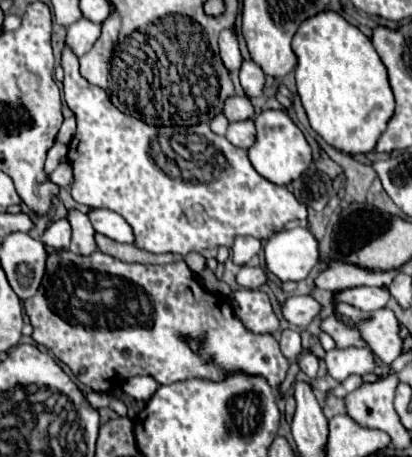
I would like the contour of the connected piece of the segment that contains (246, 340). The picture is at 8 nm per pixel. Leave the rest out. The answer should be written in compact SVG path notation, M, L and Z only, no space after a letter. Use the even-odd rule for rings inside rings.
M53 251L49 257L47 257L47 271L45 271L45 277L43 277L43 283L37 291L37 295L33 295L31 299L25 301L25 311L31 319L31 325L33 325L33 339L43 345L45 349L49 349L59 361L63 361L75 375L81 383L93 387L95 391L101 391L101 393L109 393L117 387L121 387L127 379L131 377L137 377L137 375L149 375L153 377L157 383L161 385L171 385L171 383L177 383L177 381L187 381L187 379L207 379L207 381L223 381L227 375L237 375L237 373L245 373L245 375L259 375L263 379L267 379L269 387L271 389L277 389L281 385L281 381L285 379L287 375L287 359L285 355L281 353L279 349L279 341L273 337L273 335L255 335L253 331L247 331L247 327L243 327L243 321L235 315L231 303L227 297L215 297L213 293L205 291L199 283L191 281L191 271L189 267L185 265L185 261L175 261L175 263L169 263L169 265L139 265L139 263L123 263L107 253L101 253L101 251L93 251L91 255L75 255L71 251ZM189 341L197 341L199 343L199 351L193 353L193 349L189 347Z

